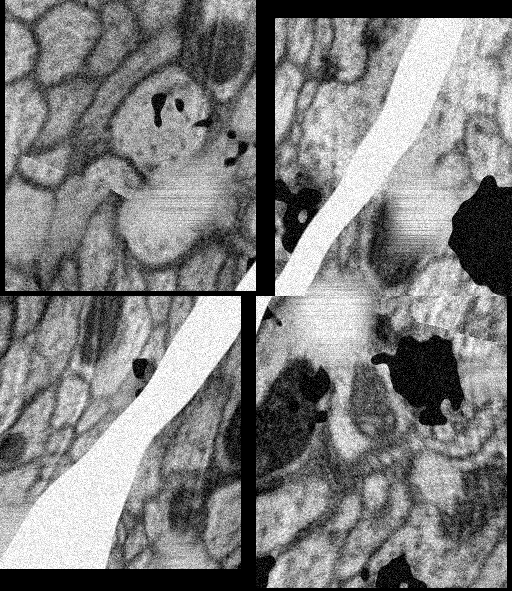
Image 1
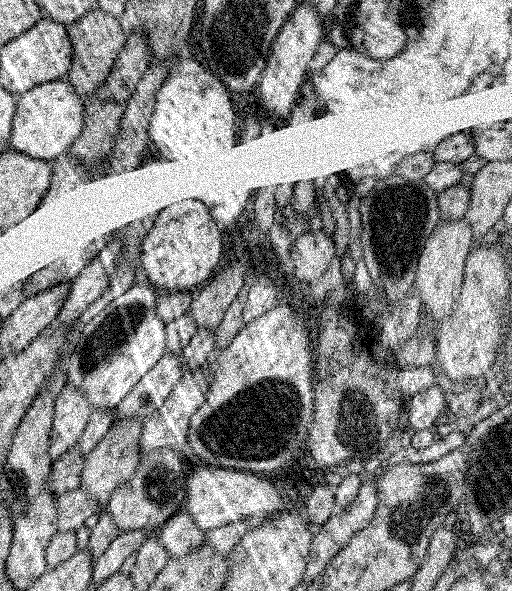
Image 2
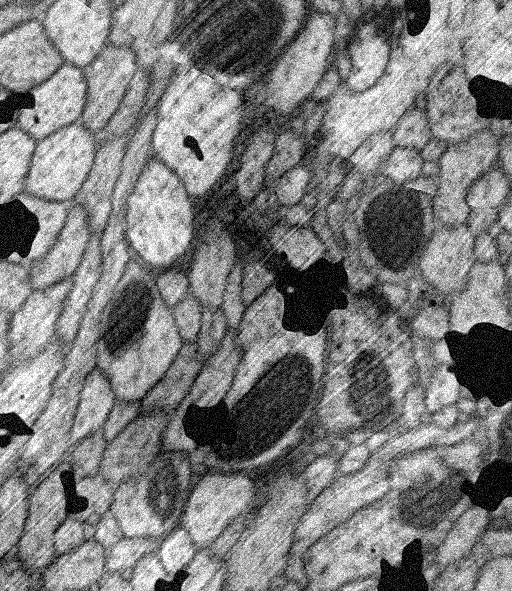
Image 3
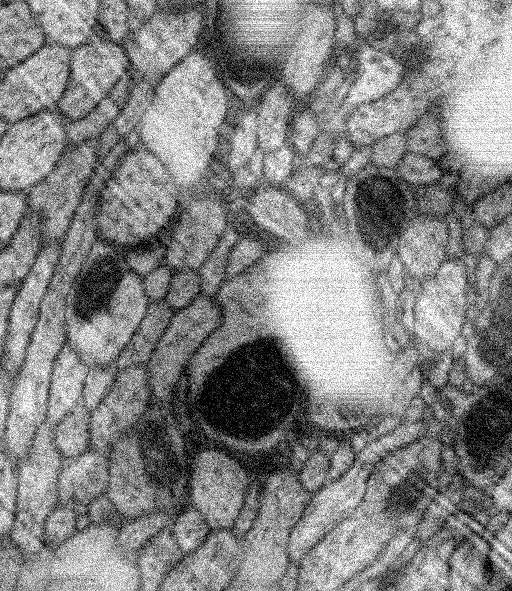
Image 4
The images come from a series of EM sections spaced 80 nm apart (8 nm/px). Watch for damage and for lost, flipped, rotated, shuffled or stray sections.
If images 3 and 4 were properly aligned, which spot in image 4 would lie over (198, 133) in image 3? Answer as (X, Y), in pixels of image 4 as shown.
(193, 134)

